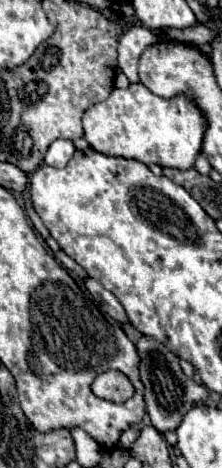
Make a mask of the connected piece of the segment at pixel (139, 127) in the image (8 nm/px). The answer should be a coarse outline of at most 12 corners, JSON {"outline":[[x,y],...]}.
{"outline":[[114,88],[82,118],[108,156],[192,168],[204,118],[184,96]]}

